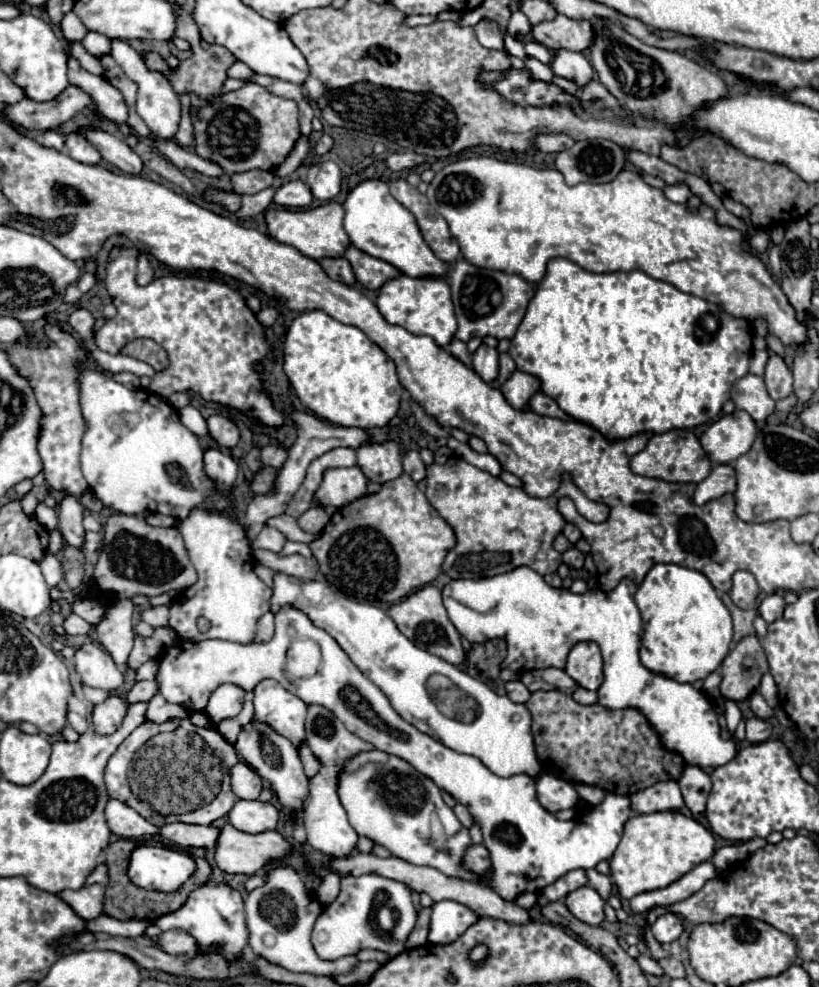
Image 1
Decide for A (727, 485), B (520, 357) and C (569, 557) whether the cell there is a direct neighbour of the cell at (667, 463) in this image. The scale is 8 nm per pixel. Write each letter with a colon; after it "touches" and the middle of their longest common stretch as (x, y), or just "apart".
A: touches (707, 475)
B: touches (670, 430)
C: apart

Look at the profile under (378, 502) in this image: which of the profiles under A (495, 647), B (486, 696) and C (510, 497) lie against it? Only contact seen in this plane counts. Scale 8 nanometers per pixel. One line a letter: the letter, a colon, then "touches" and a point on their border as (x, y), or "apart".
A: apart
B: touches (347, 596)
C: touches (445, 521)

